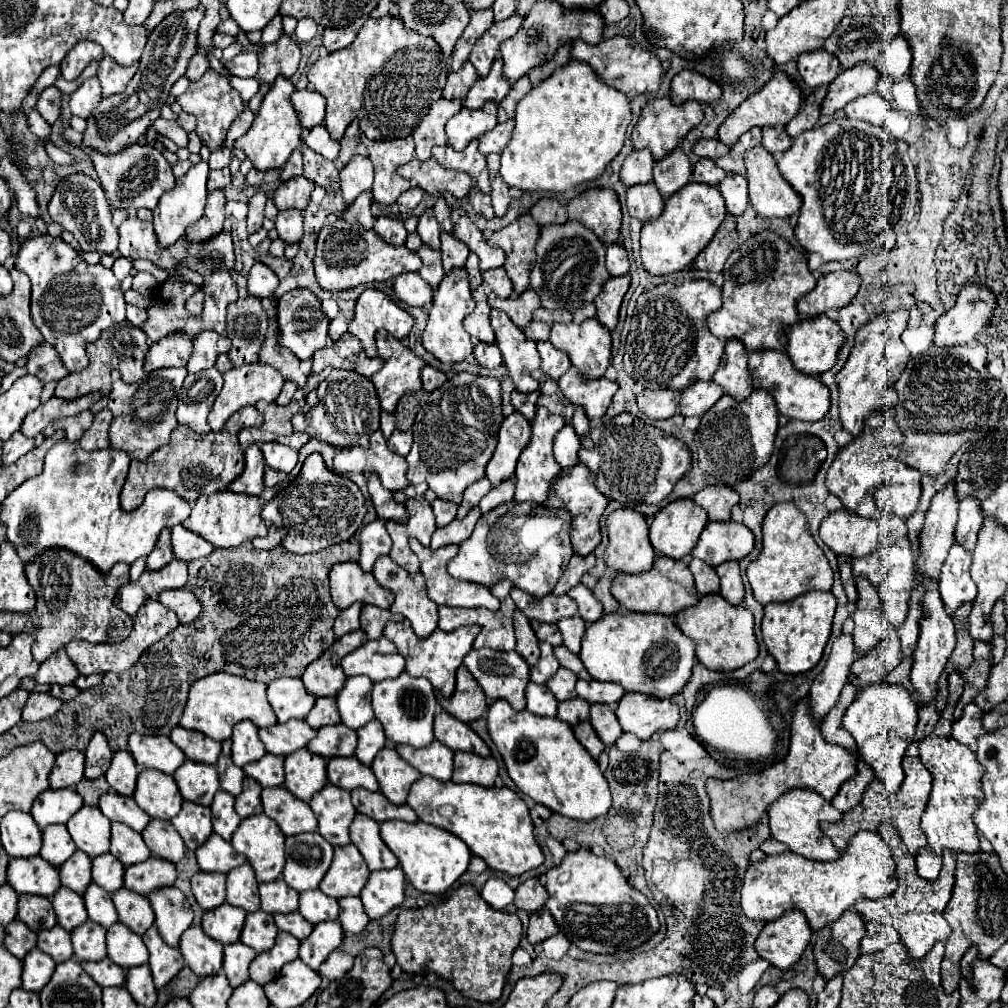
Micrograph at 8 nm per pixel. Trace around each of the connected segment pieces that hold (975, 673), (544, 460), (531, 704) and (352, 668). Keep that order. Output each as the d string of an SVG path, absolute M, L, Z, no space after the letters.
M975 641L975 649L973 649L973 663L969 665L969 669L965 669L963 677L965 677L965 687L963 687L963 695L959 699L959 707L963 709L969 701L975 699L975 695L979 693L979 689L985 687L987 677L991 671L991 645L983 643L983 641Z
M537 407L531 443L523 449L523 453L517 461L517 469L515 469L515 479L517 479L517 491L515 491L515 497L513 497L515 501L535 501L539 505L545 503L549 489L551 489L551 483L561 471L561 465L553 457L553 439L563 425L565 425L565 419L561 415L553 415L547 409Z
M529 683L525 697L527 697L527 709L531 713L541 717L555 717L559 701L553 697L553 693L549 693L547 685Z
M387 637L367 641L353 653L341 659L345 675L367 675L371 681L383 681L397 677L405 669L405 657L397 651L395 643Z

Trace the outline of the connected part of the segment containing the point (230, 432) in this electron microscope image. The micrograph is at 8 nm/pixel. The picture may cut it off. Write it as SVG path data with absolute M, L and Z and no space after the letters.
M245 405L245 409L239 409L237 413L233 413L233 417L229 417L221 433L211 431L205 437L193 433L193 429L179 423L177 429L173 429L171 433L169 445L157 449L157 453L153 453L149 461L131 461L129 475L121 491L121 507L125 511L133 511L135 507L143 503L143 497L147 495L147 491L155 487L165 487L175 491L185 501L189 501L189 505L193 505L201 493L215 493L215 491L227 489L227 485L241 475L245 465L243 449L237 441L237 433L245 427L257 427L261 423L263 423L263 417L253 405Z

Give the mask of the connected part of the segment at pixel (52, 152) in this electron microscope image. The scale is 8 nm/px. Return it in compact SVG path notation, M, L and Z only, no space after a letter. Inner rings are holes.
M45 143L45 149L47 149L47 155L53 159L53 161L57 161L59 165L73 165L73 161L75 161L75 157L71 155L71 153L65 153L63 149L59 149L59 147L53 147L51 143Z

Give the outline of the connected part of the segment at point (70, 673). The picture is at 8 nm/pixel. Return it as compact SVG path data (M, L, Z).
M59 649L57 653L53 653L53 657L49 657L49 661L43 661L39 665L39 671L35 675L37 683L59 683L59 685L69 685L77 679L77 669L73 669L73 663L69 661L69 655L65 653L65 649Z

